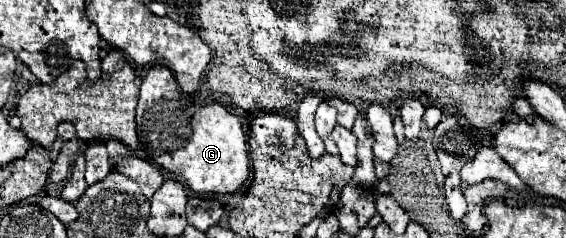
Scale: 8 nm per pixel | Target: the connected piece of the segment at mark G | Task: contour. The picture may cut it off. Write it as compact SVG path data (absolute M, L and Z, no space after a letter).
M166 66L150 68L140 84L136 132L148 158L180 176L196 194L232 194L250 176L248 138L240 120L220 104L196 106L190 102Z

